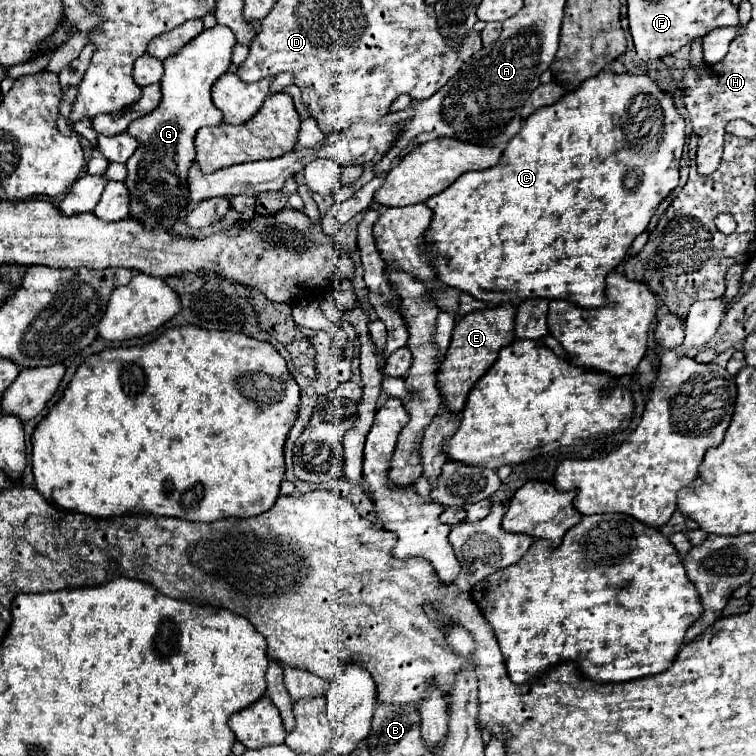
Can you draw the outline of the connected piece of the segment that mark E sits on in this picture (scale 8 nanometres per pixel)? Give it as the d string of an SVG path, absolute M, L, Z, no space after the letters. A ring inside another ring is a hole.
M502 303L492 309L472 311L456 323L448 353L444 355L438 373L440 391L444 391L444 399L448 399L448 407L452 407L452 411L460 411L464 407L470 389L488 371L488 367L492 367L498 351L514 341L514 319L516 307L512 303Z

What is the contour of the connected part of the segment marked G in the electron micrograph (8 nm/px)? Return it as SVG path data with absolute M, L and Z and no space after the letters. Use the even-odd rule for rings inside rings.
M214 25L212 29L204 29L200 35L196 35L192 41L188 41L178 53L170 55L164 61L164 77L160 81L162 85L162 101L160 105L150 111L148 115L132 121L128 125L128 133L134 135L140 141L140 147L136 153L128 159L128 177L126 177L126 187L130 191L130 217L138 217L146 227L156 227L164 225L166 229L172 229L174 221L186 211L188 201L188 167L194 161L194 137L196 131L204 125L218 125L222 121L222 111L216 109L210 97L210 89L216 83L220 75L224 75L232 63L232 51L236 45L236 35L232 29L226 25Z

